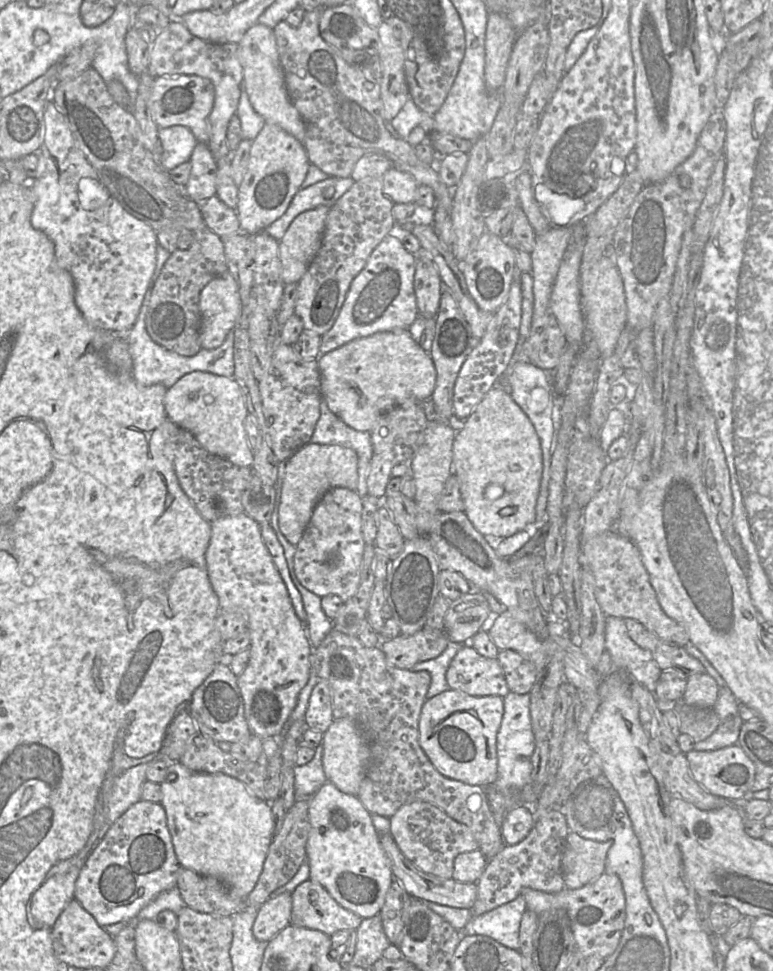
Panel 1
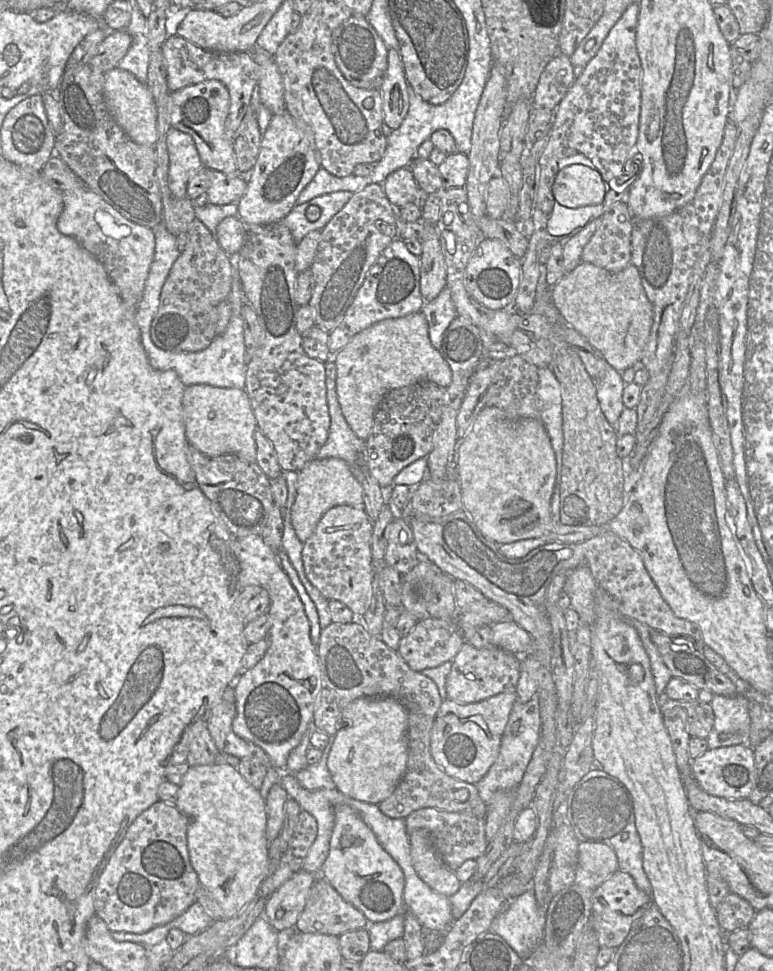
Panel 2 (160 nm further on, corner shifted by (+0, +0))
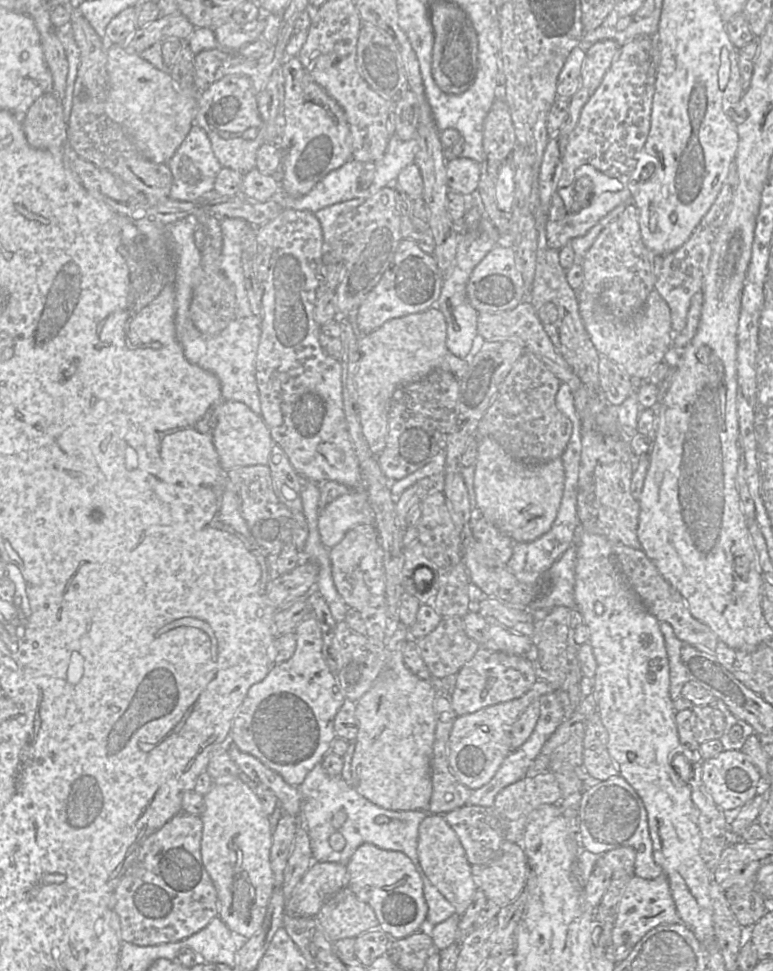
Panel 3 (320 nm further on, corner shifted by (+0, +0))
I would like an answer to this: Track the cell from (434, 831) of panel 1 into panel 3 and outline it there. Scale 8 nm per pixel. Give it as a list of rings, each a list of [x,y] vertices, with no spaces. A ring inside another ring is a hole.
[[[464,805],[443,816],[459,837],[471,865],[485,865],[498,855],[505,840],[492,807]]]

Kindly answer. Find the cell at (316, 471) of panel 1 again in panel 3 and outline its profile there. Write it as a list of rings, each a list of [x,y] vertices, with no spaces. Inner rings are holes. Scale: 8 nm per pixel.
[[[353,490],[320,508],[317,525],[322,544],[331,548],[354,527],[373,523],[374,515],[366,492]]]

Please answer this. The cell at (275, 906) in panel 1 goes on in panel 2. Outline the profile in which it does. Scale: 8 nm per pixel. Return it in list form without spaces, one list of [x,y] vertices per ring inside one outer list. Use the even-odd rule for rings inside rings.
[[[303,870],[271,896],[266,904],[264,917],[277,932],[296,930],[298,918],[317,878],[318,875]]]

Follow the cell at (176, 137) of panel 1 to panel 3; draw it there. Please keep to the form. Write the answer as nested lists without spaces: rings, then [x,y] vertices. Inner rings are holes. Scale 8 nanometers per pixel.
[[[193,125],[188,135],[168,162],[172,173],[172,187],[169,197],[179,201],[194,201],[214,190],[216,177],[223,166],[216,158],[211,141],[201,127]]]

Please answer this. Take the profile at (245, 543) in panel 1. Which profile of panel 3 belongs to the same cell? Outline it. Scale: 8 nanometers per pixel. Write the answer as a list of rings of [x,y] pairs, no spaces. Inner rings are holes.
[[[313,612],[294,629],[296,648],[293,655],[272,666],[266,677],[252,685],[233,718],[230,741],[242,752],[259,759],[277,772],[288,784],[299,787],[307,774],[330,752],[330,744],[337,737],[334,719],[346,700],[339,690],[323,653],[324,640]]]

